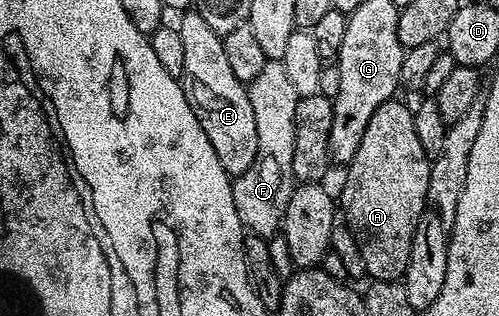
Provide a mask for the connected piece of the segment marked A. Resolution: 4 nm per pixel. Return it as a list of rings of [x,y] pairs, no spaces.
[[[394,97],[379,105],[375,113],[371,113],[371,121],[367,121],[367,129],[363,129],[363,141],[359,141],[359,149],[355,149],[355,157],[347,165],[349,171],[345,175],[345,184],[341,187],[339,207],[345,210],[344,222],[349,232],[359,245],[359,253],[363,257],[365,275],[370,280],[391,283],[404,276],[411,257],[411,241],[415,233],[415,225],[419,217],[427,209],[429,197],[429,165],[430,156],[425,154],[423,145],[419,145],[419,136],[415,133],[413,107],[400,103]]]

